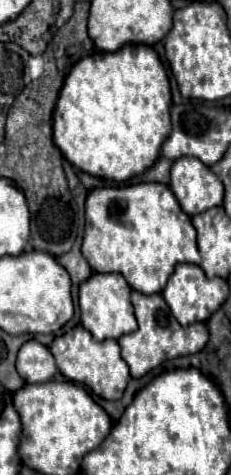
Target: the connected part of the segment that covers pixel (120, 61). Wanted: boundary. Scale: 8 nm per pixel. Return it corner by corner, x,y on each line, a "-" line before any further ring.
126,44
116,52
100,52
78,60
64,80
56,108
56,146
76,168
108,180
128,180
150,168
160,156
162,140
170,132
170,82
168,74
152,46

